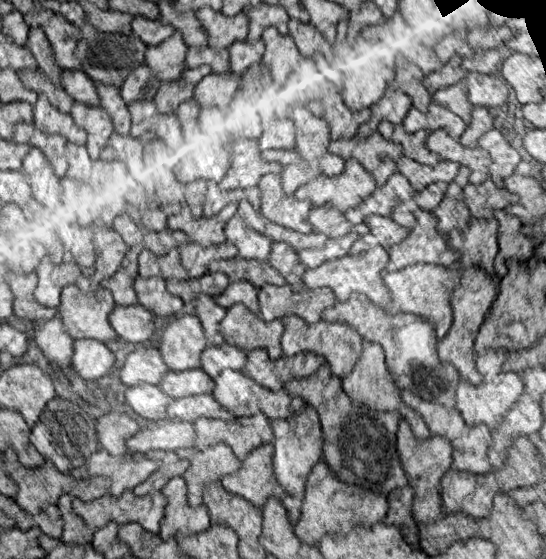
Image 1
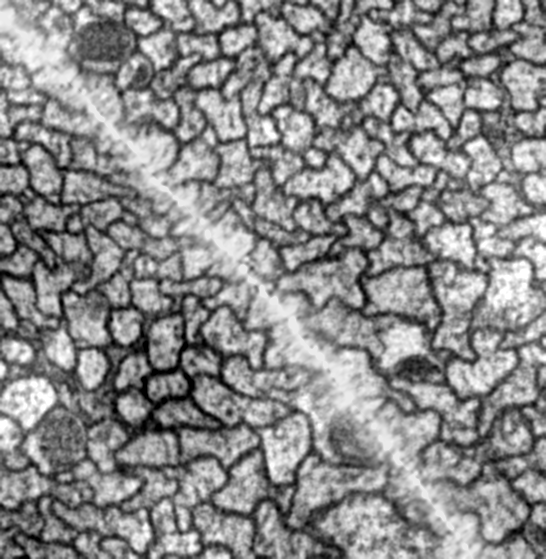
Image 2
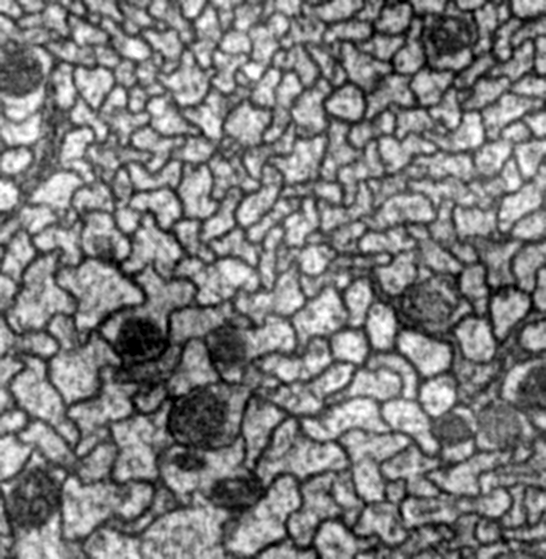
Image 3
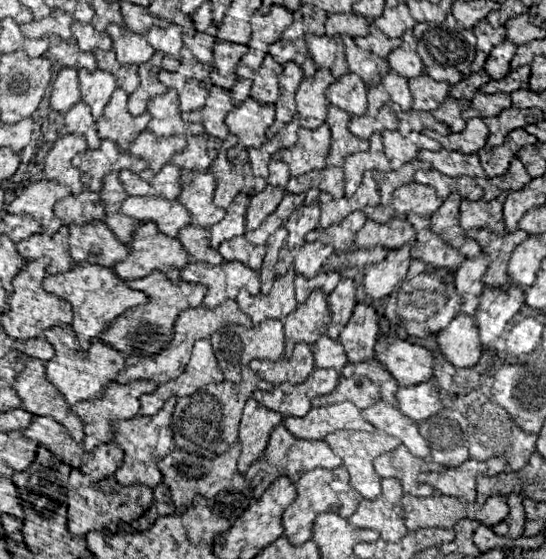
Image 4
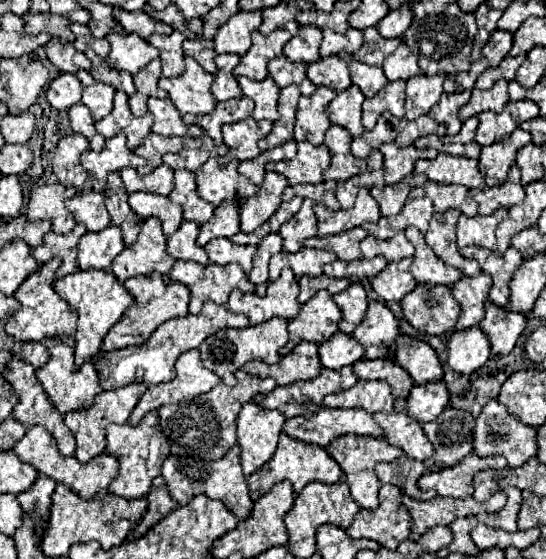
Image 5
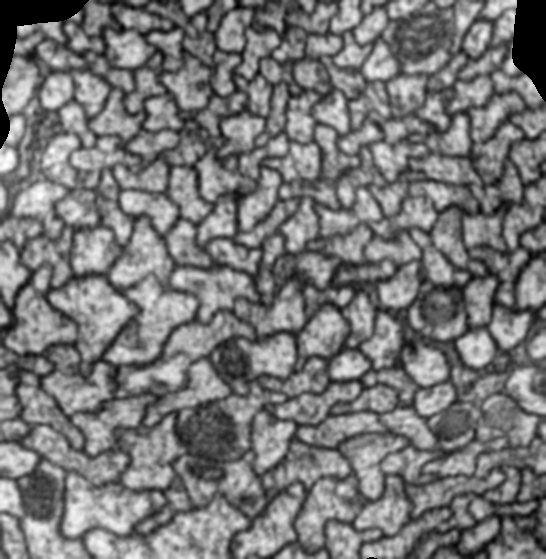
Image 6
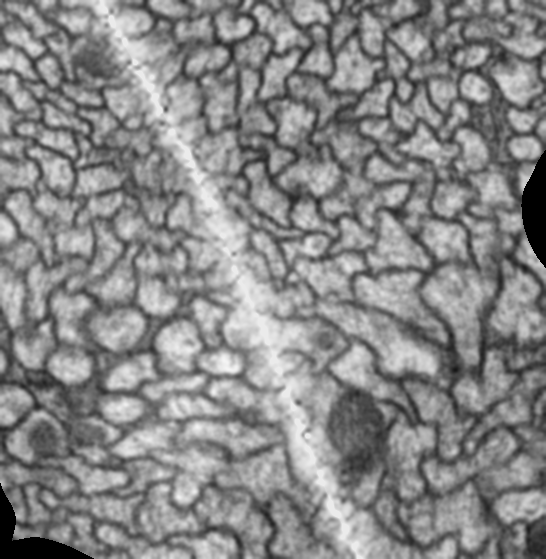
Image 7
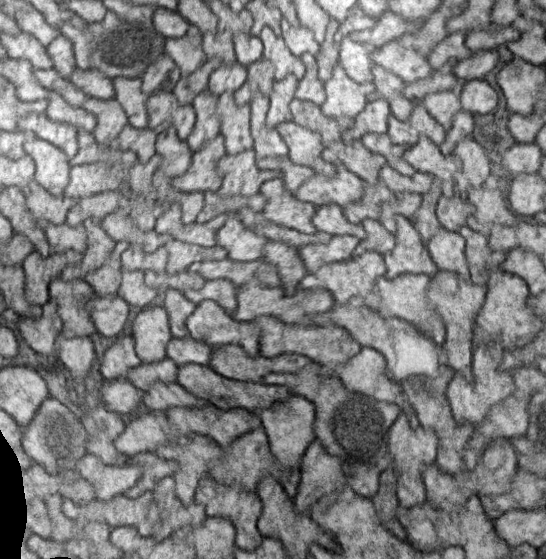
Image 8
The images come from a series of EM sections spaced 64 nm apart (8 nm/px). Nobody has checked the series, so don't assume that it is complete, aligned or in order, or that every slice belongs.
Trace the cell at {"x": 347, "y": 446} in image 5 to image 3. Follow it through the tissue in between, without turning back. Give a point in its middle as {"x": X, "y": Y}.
{"x": 365, "y": 451}

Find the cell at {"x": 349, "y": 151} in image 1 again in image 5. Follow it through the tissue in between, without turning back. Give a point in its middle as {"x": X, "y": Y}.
{"x": 196, "y": 151}

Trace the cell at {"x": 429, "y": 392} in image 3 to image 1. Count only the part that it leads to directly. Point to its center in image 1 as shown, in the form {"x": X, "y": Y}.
{"x": 150, "y": 401}

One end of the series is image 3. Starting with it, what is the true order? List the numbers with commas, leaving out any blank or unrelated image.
3, 4, 6, 5, 7, 8, 2, 1

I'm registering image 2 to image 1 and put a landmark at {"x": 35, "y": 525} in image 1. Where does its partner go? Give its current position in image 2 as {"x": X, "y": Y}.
{"x": 14, "y": 524}

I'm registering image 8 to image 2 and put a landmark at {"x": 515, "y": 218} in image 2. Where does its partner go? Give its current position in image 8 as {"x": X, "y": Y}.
{"x": 502, "y": 230}

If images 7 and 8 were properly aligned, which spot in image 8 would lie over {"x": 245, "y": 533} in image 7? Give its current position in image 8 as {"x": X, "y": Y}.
{"x": 238, "y": 514}

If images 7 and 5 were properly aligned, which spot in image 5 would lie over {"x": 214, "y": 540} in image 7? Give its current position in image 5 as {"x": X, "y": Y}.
{"x": 337, "y": 540}

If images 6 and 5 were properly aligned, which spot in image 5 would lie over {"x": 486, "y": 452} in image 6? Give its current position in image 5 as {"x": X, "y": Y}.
{"x": 487, "y": 470}

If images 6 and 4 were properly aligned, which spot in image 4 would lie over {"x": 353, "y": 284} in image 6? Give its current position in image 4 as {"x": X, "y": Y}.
{"x": 339, "y": 273}

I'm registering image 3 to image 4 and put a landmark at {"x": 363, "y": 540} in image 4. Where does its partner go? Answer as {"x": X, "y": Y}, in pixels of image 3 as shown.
{"x": 364, "y": 549}

